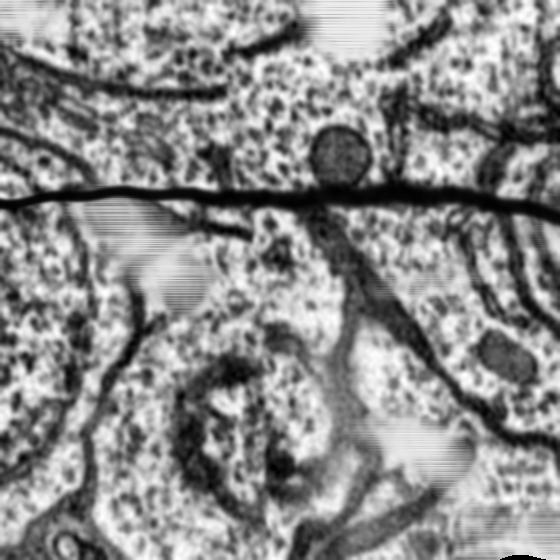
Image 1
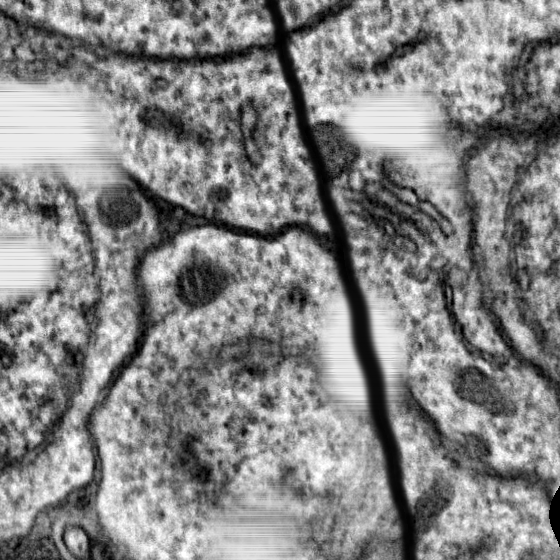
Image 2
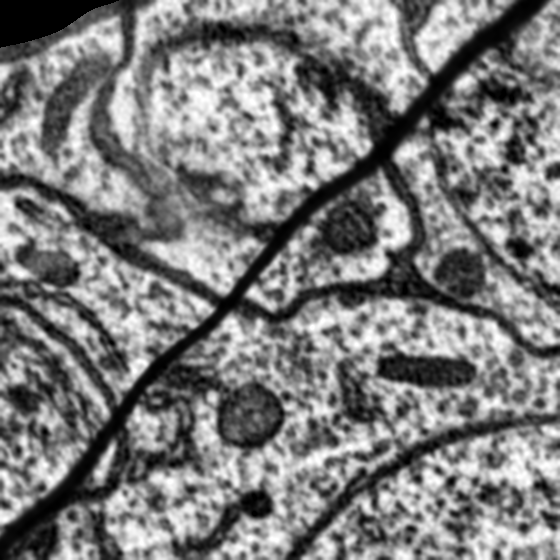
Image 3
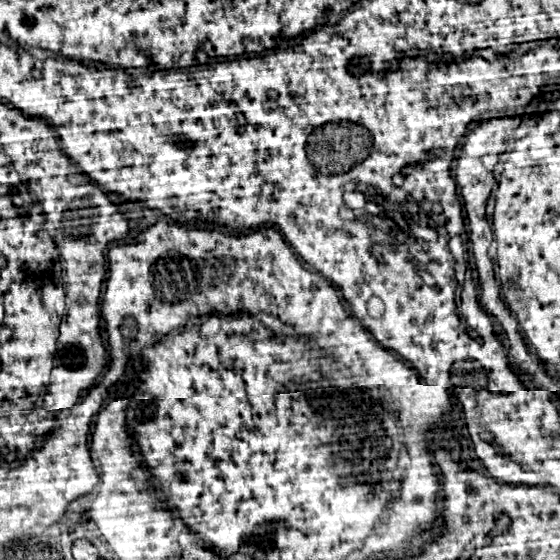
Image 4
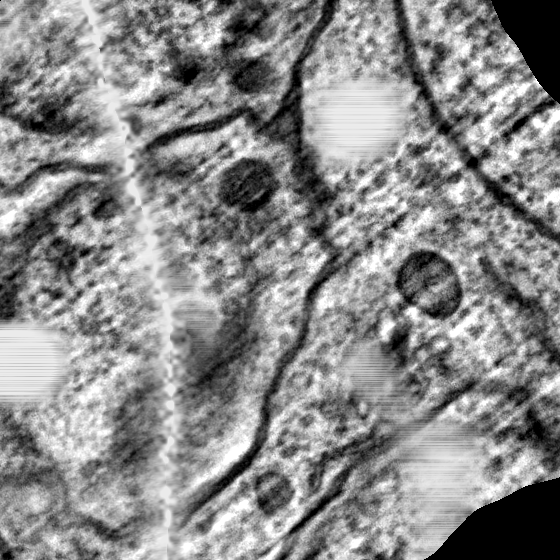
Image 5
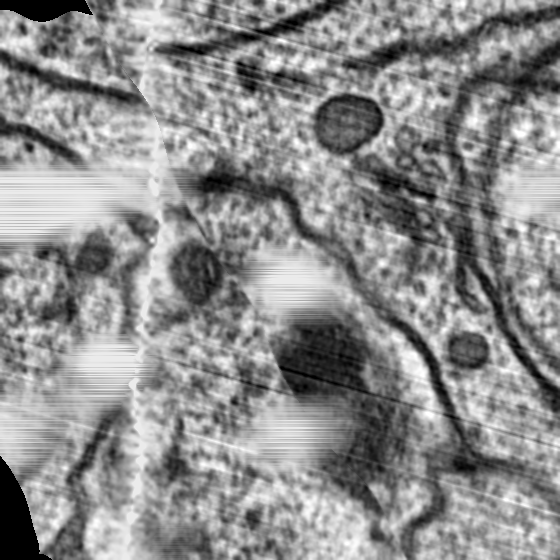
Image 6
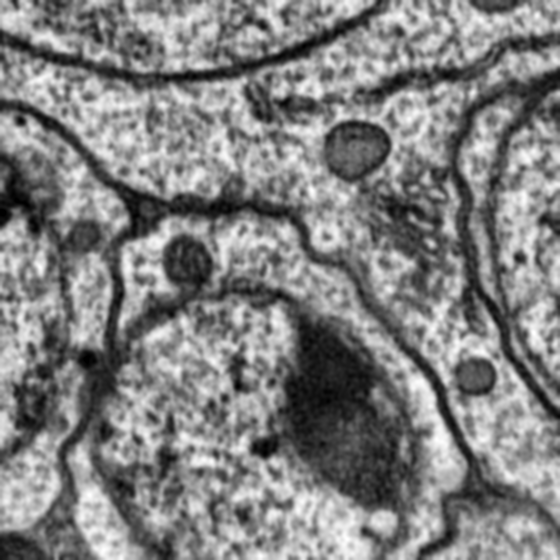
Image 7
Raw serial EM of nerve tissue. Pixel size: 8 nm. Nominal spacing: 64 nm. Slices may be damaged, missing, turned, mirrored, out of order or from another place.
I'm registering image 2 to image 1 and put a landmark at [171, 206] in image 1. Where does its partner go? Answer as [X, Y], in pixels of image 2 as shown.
[182, 202]

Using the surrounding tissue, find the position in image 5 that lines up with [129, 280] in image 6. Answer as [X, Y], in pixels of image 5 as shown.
[236, 114]

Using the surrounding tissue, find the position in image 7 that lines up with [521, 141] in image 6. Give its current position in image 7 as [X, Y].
[529, 167]

